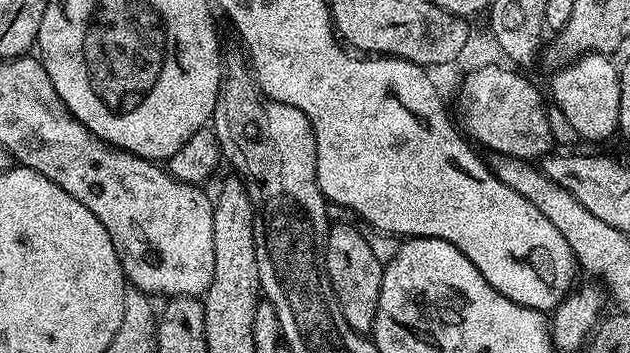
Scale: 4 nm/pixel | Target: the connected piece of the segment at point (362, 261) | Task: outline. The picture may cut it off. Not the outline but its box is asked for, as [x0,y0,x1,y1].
[326,225,384,332]

